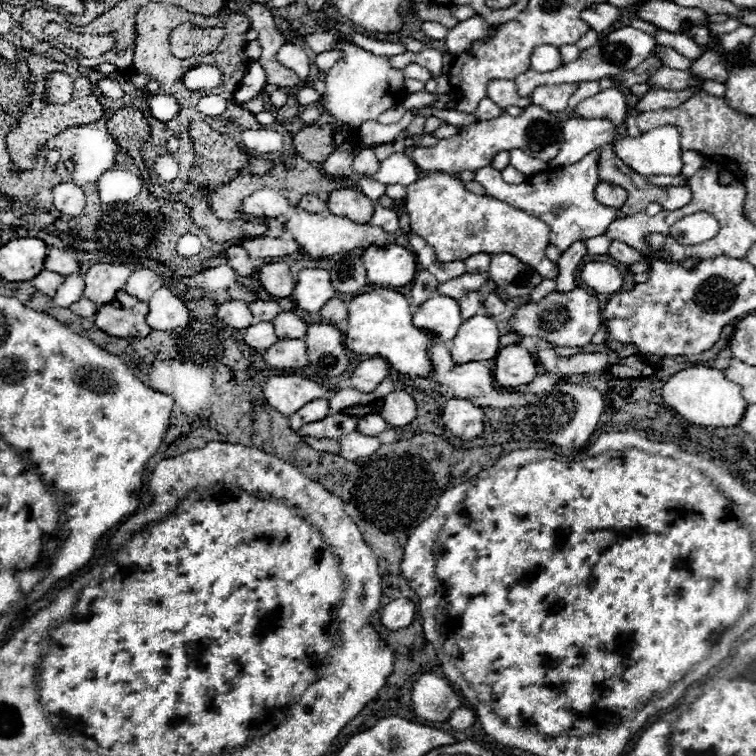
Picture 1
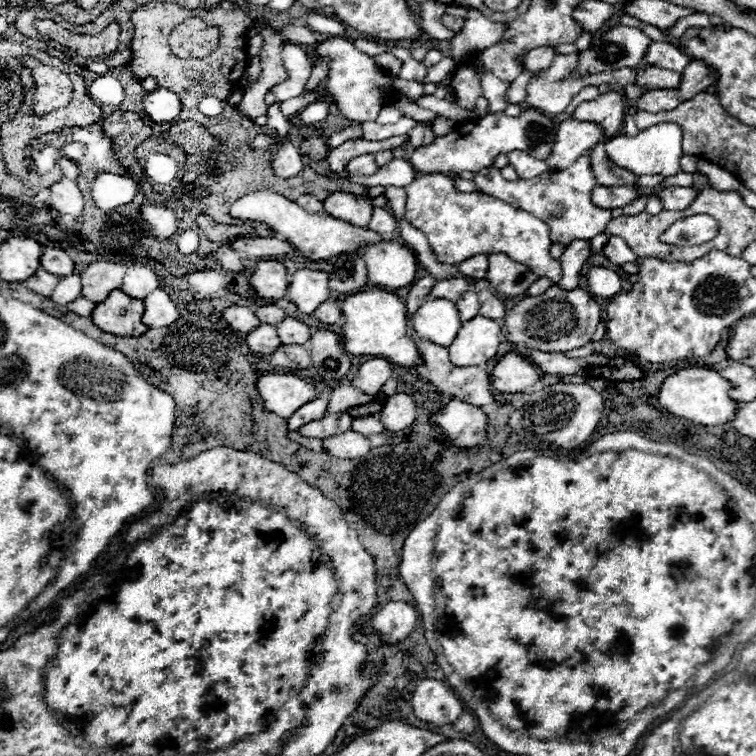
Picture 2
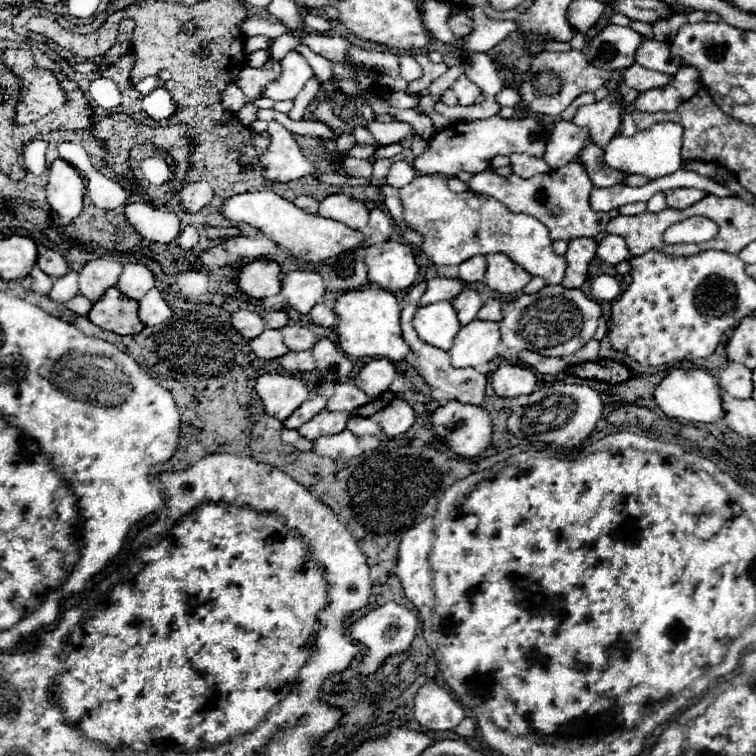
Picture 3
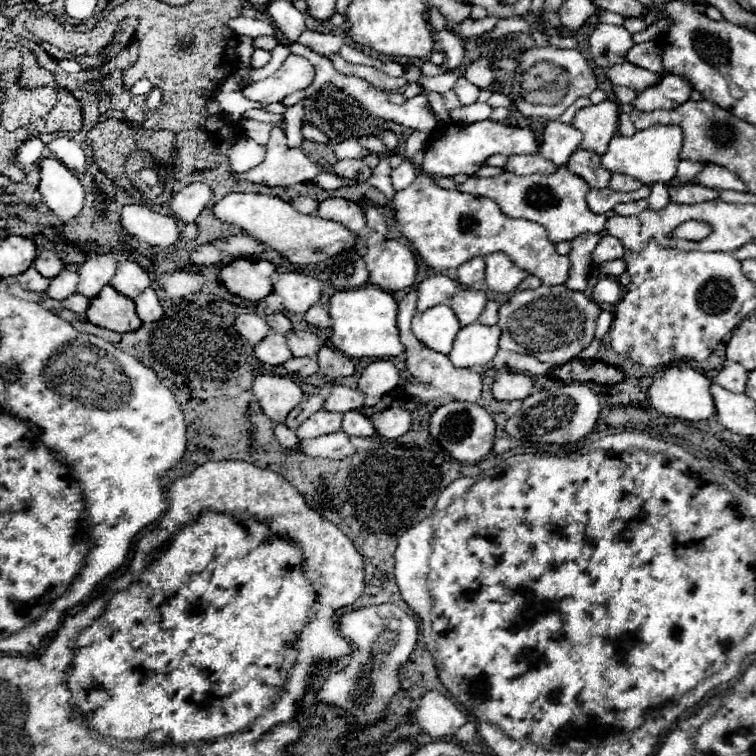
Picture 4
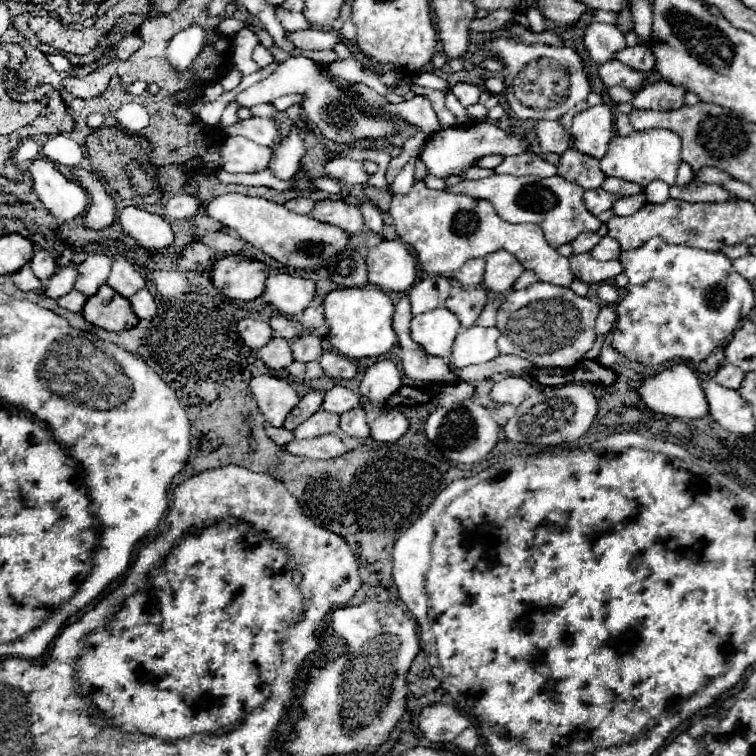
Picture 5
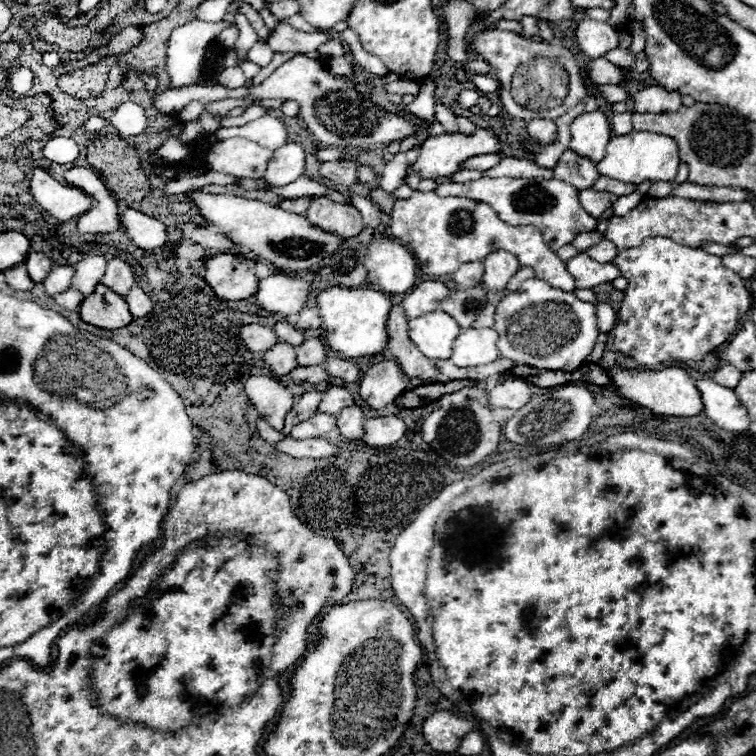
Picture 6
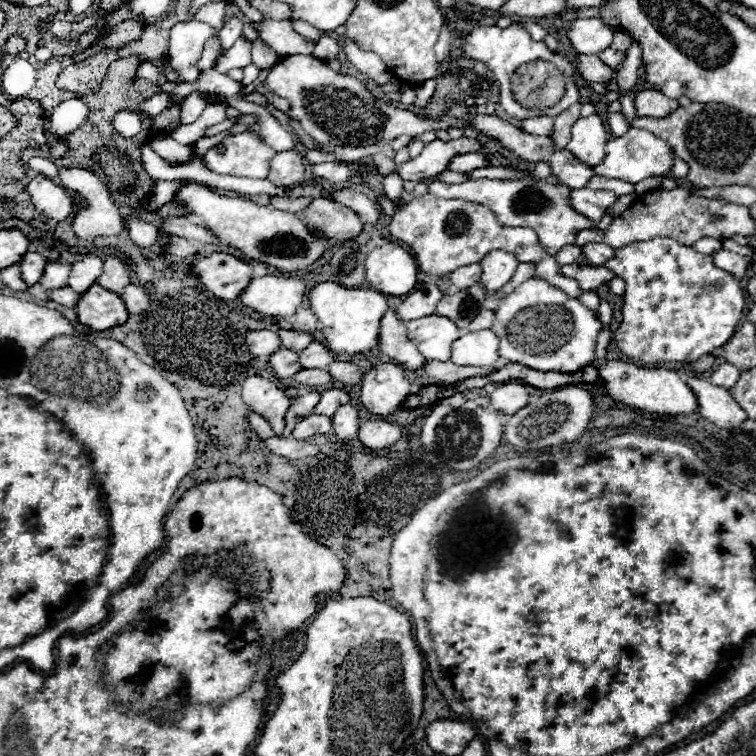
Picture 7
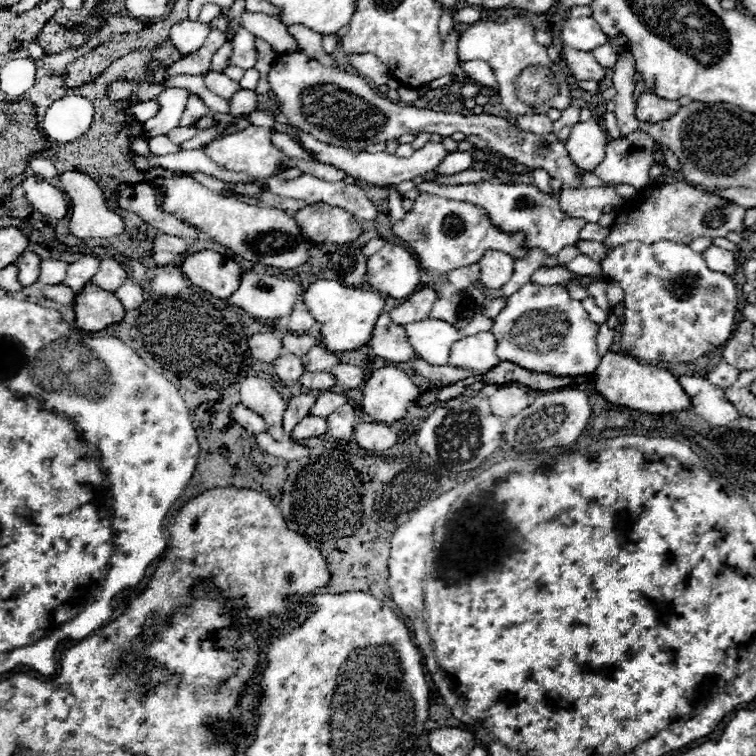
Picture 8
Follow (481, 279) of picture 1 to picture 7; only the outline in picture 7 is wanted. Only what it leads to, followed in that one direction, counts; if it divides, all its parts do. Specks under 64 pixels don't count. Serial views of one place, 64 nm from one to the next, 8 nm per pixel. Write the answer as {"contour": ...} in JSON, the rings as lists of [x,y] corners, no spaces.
{"contour":[[[420,284],[398,306],[398,316],[404,322],[416,320],[416,318],[422,318],[422,316],[430,316],[430,314],[434,314],[434,308],[436,308],[438,300],[442,300],[442,296],[444,296],[444,292],[438,286],[434,286],[434,284]]]}

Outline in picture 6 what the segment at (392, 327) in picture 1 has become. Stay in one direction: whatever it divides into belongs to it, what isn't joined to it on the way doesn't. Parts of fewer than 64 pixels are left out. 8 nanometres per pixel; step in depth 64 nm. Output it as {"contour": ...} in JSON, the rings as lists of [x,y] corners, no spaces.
{"contour":[[[330,288],[320,292],[316,306],[320,308],[322,322],[326,326],[326,344],[344,354],[346,358],[360,358],[384,352],[388,346],[388,312],[392,308],[390,298],[378,290],[362,288]]]}

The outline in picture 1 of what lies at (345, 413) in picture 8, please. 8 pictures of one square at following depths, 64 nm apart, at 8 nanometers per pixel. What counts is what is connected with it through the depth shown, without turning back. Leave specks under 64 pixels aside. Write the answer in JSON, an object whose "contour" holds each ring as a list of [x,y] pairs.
{"contour":[[[368,414],[358,418],[358,432],[368,434],[368,436],[378,436],[388,428],[386,420],[382,420],[380,414]]]}

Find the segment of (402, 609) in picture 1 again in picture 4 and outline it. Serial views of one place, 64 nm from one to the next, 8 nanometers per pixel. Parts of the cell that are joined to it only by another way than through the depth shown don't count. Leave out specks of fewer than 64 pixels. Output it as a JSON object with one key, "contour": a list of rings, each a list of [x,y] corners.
{"contour":[[[378,604],[378,606],[368,606],[362,610],[352,610],[348,614],[344,614],[340,618],[340,634],[344,638],[348,638],[356,648],[352,652],[352,662],[348,666],[344,666],[338,672],[332,672],[324,686],[318,690],[316,694],[316,702],[328,702],[328,704],[336,704],[338,708],[342,708],[346,712],[346,716],[354,714],[356,718],[360,718],[362,726],[364,724],[372,724],[376,720],[382,720],[382,712],[386,710],[390,698],[394,696],[394,692],[400,690],[398,684],[398,668],[408,660],[410,652],[416,646],[416,638],[418,638],[418,624],[416,620],[406,614],[402,608],[398,608],[396,604]]]}

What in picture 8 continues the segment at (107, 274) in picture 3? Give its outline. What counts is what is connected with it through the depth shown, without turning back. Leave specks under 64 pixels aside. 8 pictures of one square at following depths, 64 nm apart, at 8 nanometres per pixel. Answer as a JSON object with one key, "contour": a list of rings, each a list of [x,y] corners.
{"contour":[[[84,256],[82,260],[78,262],[72,262],[68,272],[66,272],[66,278],[64,278],[64,284],[68,288],[72,288],[72,292],[82,292],[82,288],[96,276],[98,272],[98,264],[100,260],[94,258],[94,256]]]}

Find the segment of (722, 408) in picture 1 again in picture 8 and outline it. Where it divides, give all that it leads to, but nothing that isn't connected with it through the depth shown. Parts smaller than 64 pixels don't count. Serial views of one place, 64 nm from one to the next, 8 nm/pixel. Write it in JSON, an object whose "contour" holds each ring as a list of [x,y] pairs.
{"contour":[[[610,350],[606,356],[602,356],[594,374],[596,374],[594,384],[598,392],[612,404],[628,406],[632,410],[650,412],[650,414],[680,412],[692,408],[690,396],[686,396],[684,388],[678,384],[678,378],[672,372],[656,366],[642,366],[632,356],[620,356]]]}

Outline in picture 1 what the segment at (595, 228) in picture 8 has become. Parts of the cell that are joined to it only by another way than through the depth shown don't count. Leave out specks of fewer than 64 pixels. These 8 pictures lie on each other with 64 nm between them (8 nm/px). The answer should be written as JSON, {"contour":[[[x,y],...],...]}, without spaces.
{"contour":[[[574,242],[556,262],[558,264],[558,278],[556,278],[556,290],[558,292],[570,292],[576,288],[576,268],[580,260],[586,254],[584,242]]]}

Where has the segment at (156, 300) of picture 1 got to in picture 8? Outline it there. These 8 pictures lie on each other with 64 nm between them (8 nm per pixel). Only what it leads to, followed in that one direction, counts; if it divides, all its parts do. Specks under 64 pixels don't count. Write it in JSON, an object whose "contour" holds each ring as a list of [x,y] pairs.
{"contour":[[[126,280],[126,284],[120,286],[114,294],[116,294],[118,300],[124,304],[126,310],[130,310],[130,308],[140,308],[140,306],[144,304],[144,292],[142,292],[142,288],[140,288],[134,280]]]}

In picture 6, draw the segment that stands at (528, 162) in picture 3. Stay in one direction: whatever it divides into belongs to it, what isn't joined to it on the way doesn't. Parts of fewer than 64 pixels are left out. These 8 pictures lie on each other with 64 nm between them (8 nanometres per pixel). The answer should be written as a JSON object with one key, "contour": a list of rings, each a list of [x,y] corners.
{"contour":[[[504,158],[498,166],[484,172],[486,176],[508,176],[512,178],[536,178],[552,179],[553,171],[541,168],[532,159]]]}

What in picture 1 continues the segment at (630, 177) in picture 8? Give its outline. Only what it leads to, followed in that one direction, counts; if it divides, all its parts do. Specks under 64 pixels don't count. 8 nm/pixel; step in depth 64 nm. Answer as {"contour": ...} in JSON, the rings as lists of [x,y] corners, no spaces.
{"contour":[[[658,126],[636,138],[616,140],[614,150],[642,176],[678,176],[682,170],[680,132],[674,126]]]}

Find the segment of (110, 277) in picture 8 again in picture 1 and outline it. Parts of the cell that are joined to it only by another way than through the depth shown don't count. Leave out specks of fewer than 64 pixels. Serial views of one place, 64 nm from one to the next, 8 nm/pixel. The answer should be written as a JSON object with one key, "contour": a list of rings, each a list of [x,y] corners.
{"contour":[[[138,268],[132,272],[132,276],[128,278],[126,286],[122,288],[124,292],[130,292],[130,296],[138,296],[138,300],[150,300],[150,296],[162,288],[162,280],[156,272],[148,270],[148,268]]]}

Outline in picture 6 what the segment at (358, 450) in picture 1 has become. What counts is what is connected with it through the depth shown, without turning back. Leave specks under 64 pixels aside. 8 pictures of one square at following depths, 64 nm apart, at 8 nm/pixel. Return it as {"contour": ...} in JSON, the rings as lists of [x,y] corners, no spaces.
{"contour":[[[286,438],[276,444],[276,450],[292,458],[326,458],[326,456],[334,456],[340,448],[328,438],[310,438],[310,440]]]}

